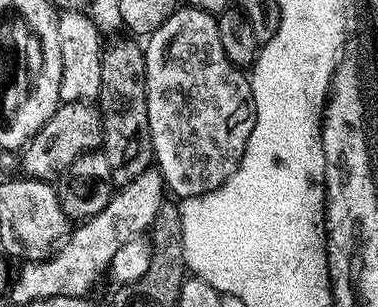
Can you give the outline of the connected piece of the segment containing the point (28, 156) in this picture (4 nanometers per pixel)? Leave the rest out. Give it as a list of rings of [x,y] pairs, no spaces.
[[[91,102],[61,103],[60,108],[38,129],[38,133],[19,152],[20,167],[29,179],[55,180],[55,175],[63,176],[71,163],[85,151],[95,148],[101,134],[100,112]]]

